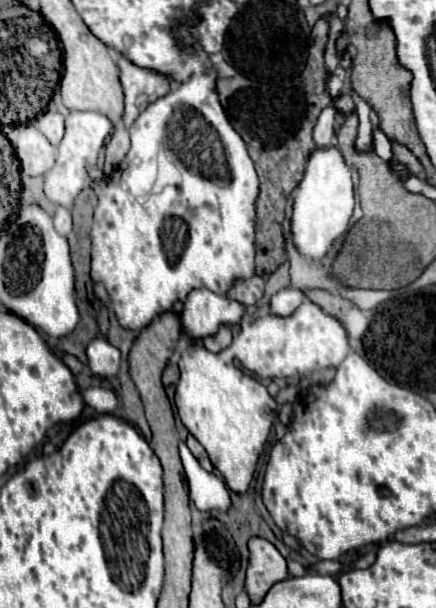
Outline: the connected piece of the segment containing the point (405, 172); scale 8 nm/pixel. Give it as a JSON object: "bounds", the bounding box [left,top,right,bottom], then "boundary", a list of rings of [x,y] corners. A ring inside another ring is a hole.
{"bounds":[388,158,412,182],"boundary":[[[394,158],[394,160],[390,160],[390,164],[388,164],[388,166],[390,166],[392,174],[394,174],[398,180],[402,180],[402,182],[404,182],[406,178],[410,178],[410,176],[412,176],[412,172],[408,170],[408,166],[404,166],[404,164],[402,164],[402,162],[398,162],[396,158]]]}

